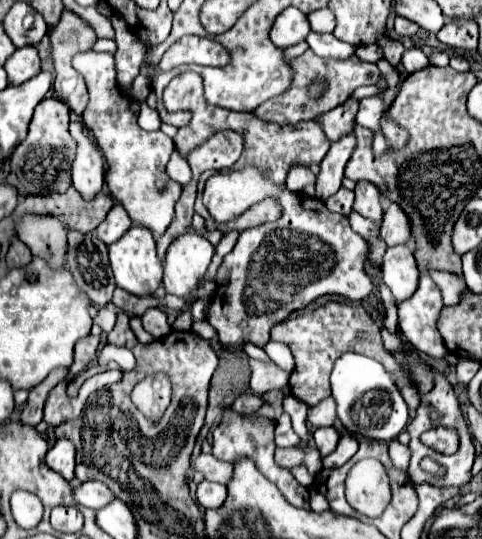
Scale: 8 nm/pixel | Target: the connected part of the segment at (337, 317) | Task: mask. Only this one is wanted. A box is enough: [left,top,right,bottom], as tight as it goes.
[271,302,419,410]

